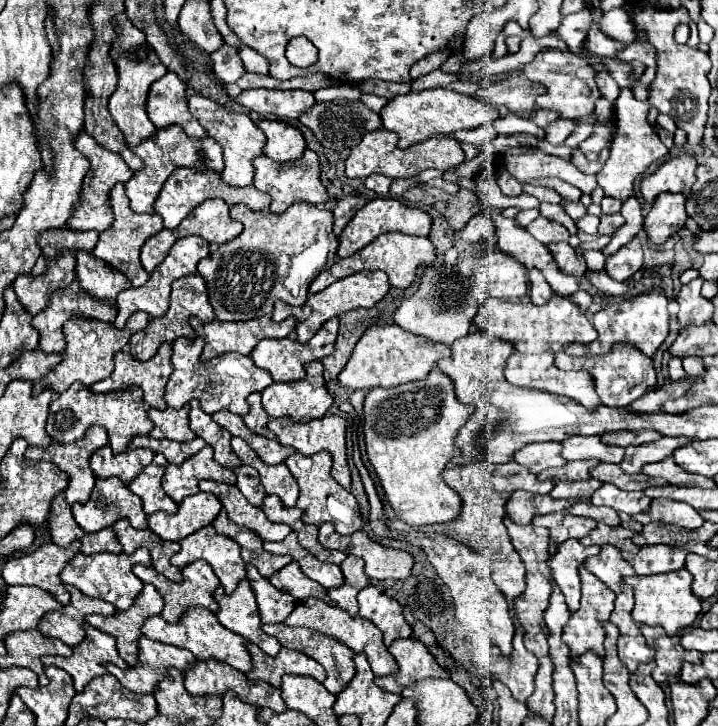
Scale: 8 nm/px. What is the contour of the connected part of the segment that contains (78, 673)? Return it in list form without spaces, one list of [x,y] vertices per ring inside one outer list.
[[[85,624],[85,640],[73,648],[73,654],[69,658],[45,656],[45,658],[41,658],[41,662],[45,666],[53,664],[53,666],[59,666],[65,672],[69,672],[75,682],[77,692],[81,692],[93,678],[103,676],[107,672],[103,668],[103,662],[113,662],[119,668],[127,668],[127,662],[121,660],[117,648],[115,648],[115,638],[89,624]]]

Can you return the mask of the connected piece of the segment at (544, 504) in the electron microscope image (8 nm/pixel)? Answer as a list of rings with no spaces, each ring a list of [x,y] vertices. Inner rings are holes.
[[[517,490],[511,494],[507,504],[507,514],[517,524],[529,524],[537,514],[551,514],[557,510],[565,510],[569,506],[567,500],[555,500],[551,496],[529,494],[525,490]]]

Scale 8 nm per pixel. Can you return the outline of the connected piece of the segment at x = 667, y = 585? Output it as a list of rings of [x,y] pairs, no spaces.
[[[677,570],[657,576],[633,576],[633,578],[625,578],[623,582],[633,586],[635,592],[633,620],[637,624],[661,626],[669,636],[675,636],[679,630],[691,626],[701,612],[701,600],[697,600],[695,594],[691,594],[693,578],[687,570]]]

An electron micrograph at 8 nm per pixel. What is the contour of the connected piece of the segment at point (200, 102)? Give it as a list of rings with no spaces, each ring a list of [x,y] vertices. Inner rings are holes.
[[[199,94],[189,98],[189,110],[199,120],[199,124],[207,130],[207,134],[211,138],[215,138],[223,148],[225,168],[221,172],[221,178],[229,186],[249,186],[249,184],[253,184],[253,158],[263,154],[265,134],[261,130],[257,130],[257,126],[251,122],[251,118],[247,114],[227,110],[225,106],[217,104],[215,100],[209,100],[209,98],[199,96]]]

